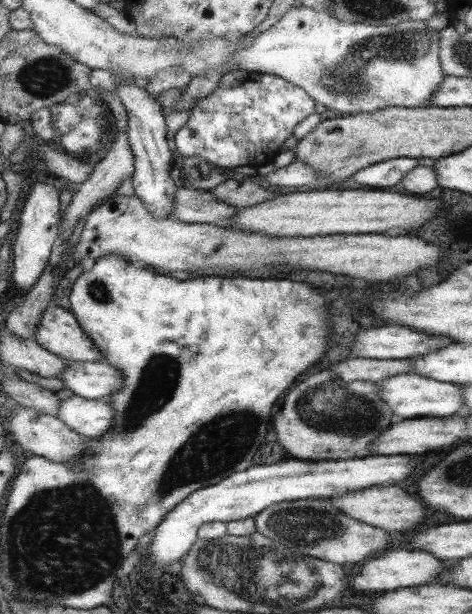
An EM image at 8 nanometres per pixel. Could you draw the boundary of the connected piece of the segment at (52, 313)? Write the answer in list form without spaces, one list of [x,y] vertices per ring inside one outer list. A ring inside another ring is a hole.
[[[50,302],[43,315],[39,317],[35,325],[35,342],[45,347],[51,354],[58,355],[65,361],[87,362],[101,361],[101,352],[95,346],[93,340],[79,326],[73,312]]]

